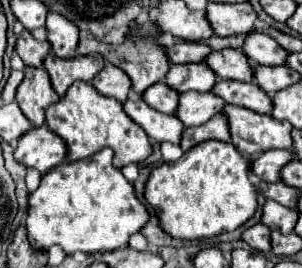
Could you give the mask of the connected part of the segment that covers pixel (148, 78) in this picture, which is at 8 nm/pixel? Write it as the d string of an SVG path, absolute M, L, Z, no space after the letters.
M150 20L144 22L144 24L132 22L130 28L128 28L128 34L124 36L124 42L122 44L108 44L104 40L88 38L88 40L80 40L78 54L102 54L104 60L108 60L110 64L118 66L120 70L124 70L130 76L132 90L136 94L144 94L146 88L150 88L152 84L164 80L166 78L166 72L170 68L170 58L166 54L166 48L158 44L160 38L162 38L162 32Z

